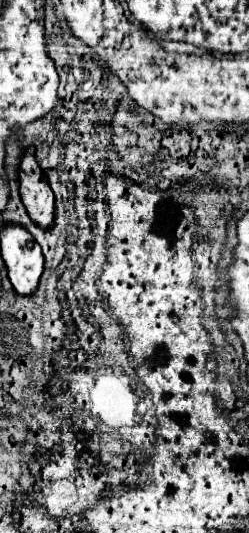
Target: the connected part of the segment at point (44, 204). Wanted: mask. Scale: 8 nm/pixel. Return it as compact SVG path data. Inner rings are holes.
M28 147L20 159L18 185L20 185L22 203L28 215L44 229L52 227L54 225L54 193L48 185L44 171L40 169L34 157L32 147Z

